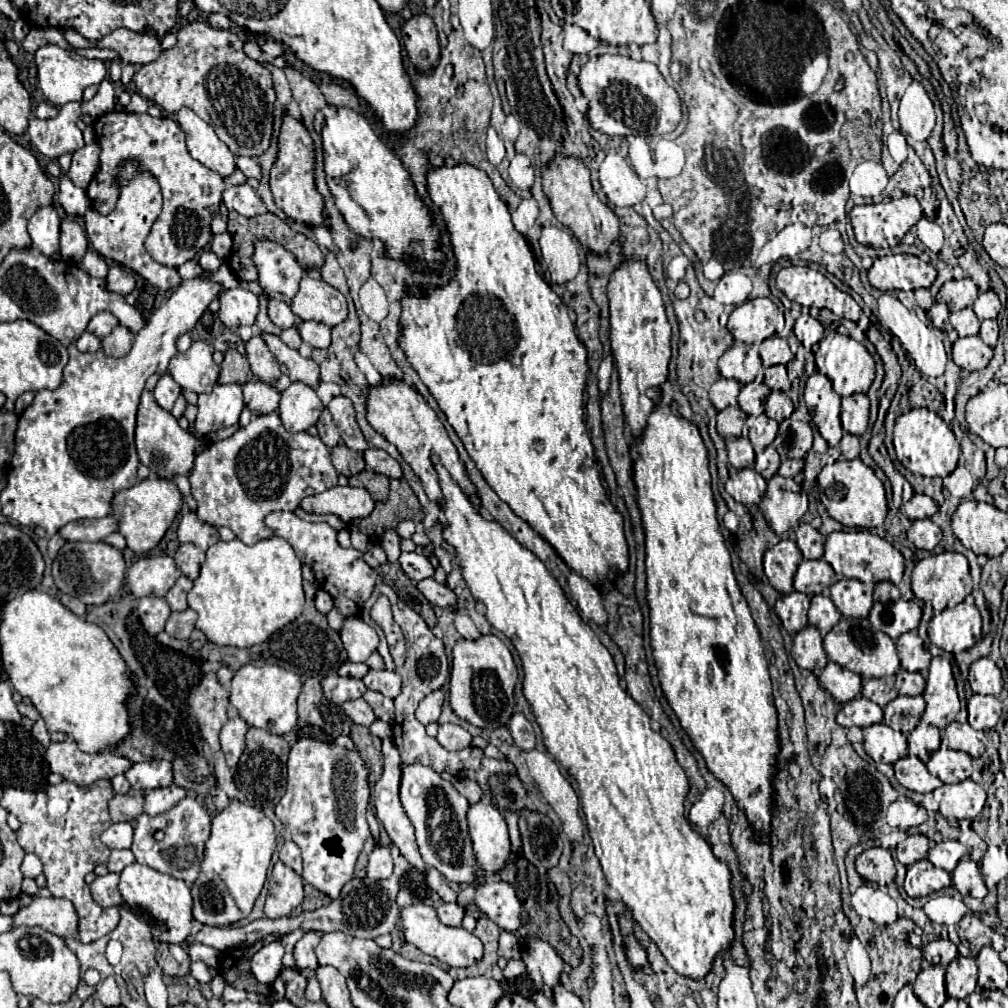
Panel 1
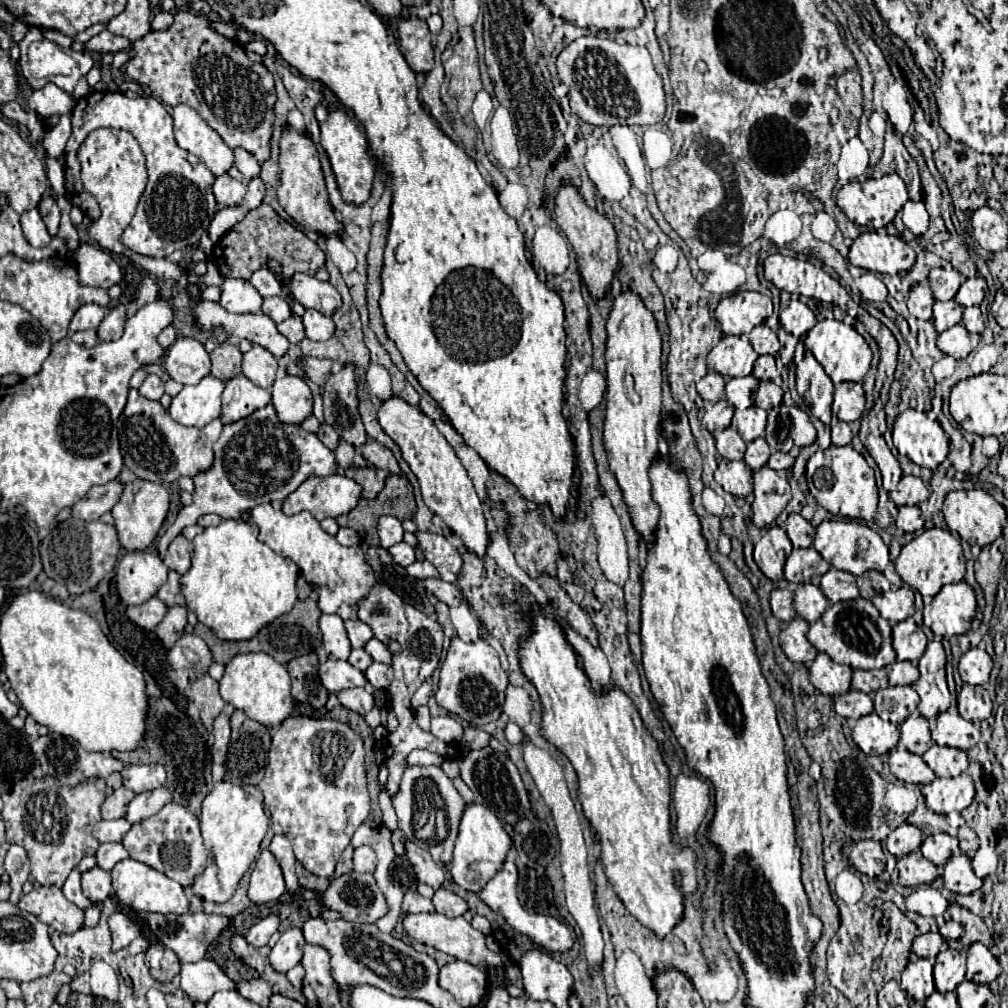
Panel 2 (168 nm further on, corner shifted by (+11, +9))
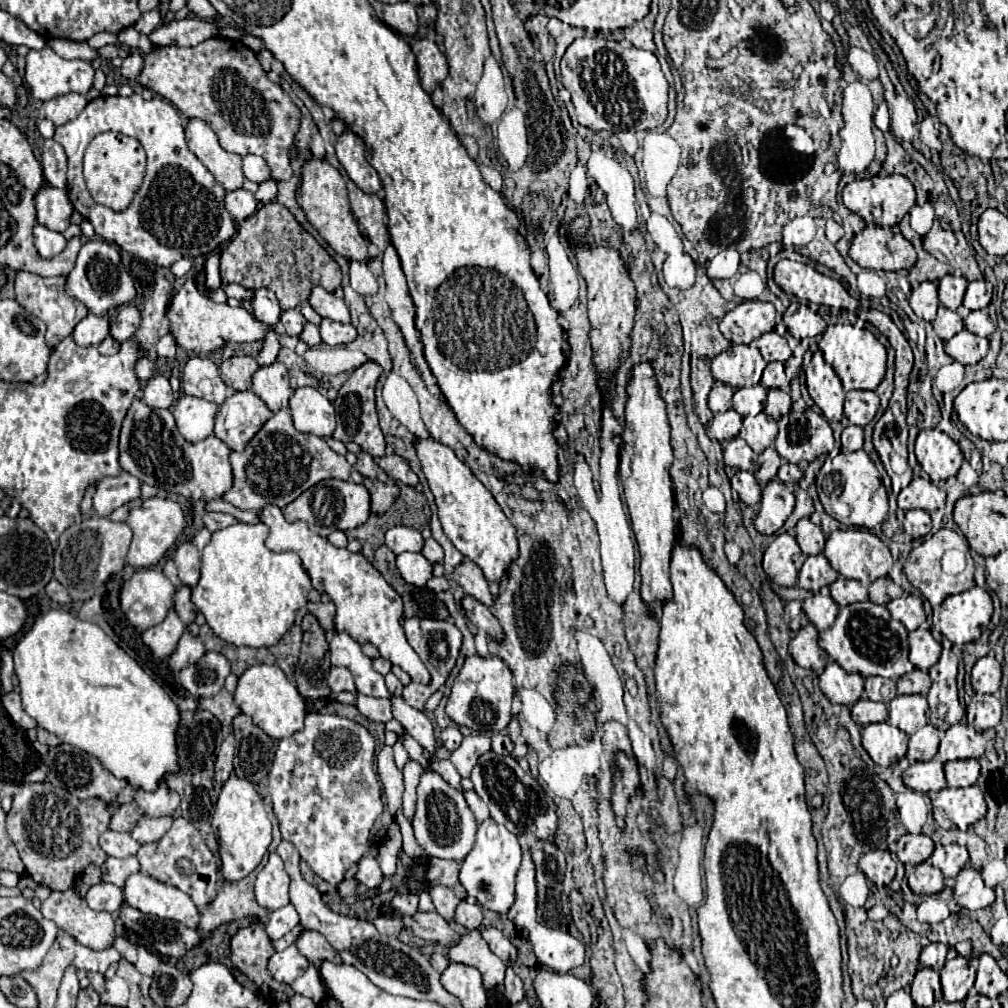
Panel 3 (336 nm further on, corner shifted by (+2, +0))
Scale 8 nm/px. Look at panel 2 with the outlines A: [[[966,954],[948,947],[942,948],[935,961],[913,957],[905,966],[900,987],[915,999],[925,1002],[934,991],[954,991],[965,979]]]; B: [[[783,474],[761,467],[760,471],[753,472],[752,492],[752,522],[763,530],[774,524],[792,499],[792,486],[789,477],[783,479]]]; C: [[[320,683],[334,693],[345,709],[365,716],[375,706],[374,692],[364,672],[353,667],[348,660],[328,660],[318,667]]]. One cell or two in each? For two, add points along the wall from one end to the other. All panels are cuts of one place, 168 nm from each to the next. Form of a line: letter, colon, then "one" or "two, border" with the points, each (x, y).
A: two, border (934, 961), (932, 975), (936, 990)
B: one
C: two, border (367, 685), (345, 688), (335, 693)

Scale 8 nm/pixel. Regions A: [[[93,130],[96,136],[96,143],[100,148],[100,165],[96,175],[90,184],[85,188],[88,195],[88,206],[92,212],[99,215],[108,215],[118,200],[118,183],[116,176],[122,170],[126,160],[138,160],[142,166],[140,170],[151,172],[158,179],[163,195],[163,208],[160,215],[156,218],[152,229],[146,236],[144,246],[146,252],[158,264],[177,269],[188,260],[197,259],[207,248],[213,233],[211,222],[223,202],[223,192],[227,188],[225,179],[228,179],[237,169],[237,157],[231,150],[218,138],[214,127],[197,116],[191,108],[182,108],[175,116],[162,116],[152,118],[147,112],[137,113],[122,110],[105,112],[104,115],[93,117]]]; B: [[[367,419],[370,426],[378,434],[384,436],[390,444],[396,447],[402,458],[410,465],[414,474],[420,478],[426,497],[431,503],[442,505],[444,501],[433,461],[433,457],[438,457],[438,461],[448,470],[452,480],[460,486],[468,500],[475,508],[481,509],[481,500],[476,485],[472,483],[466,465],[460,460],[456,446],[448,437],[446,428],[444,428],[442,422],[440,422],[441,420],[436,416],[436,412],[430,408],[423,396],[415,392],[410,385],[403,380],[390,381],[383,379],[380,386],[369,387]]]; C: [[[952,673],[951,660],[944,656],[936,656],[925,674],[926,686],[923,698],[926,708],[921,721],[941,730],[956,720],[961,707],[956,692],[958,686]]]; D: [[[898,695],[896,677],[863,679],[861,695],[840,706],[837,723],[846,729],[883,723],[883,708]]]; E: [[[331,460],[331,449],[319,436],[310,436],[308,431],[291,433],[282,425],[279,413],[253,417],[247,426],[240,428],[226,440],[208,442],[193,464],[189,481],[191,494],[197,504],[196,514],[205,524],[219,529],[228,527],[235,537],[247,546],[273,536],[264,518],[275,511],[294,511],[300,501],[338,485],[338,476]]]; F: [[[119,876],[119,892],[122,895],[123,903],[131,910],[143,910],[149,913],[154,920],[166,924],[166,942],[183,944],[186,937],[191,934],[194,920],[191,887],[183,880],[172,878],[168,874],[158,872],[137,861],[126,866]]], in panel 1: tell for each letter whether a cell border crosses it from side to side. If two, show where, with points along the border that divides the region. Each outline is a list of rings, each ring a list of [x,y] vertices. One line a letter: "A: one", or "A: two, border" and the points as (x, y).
A: two, border (174, 116), (173, 118), (183, 132), (187, 151), (195, 159), (217, 171), (225, 178)
B: one
C: one
D: two, border (860, 696), (875, 701), (882, 708)
E: one
F: one

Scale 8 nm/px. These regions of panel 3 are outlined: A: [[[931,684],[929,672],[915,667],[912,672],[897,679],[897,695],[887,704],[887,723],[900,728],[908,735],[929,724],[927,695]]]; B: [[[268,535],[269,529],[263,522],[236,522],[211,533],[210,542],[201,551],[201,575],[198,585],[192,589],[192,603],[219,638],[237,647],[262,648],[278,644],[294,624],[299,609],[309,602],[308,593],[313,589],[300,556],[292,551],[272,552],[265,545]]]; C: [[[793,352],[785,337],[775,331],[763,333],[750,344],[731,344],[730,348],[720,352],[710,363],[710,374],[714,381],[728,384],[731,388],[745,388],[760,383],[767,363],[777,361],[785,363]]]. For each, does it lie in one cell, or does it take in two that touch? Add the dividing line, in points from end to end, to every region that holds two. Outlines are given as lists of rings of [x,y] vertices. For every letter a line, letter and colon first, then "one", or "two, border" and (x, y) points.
A: two, border (897, 695), (918, 694), (926, 697)
B: one
C: two, border (754, 342), (759, 353), (766, 363)

